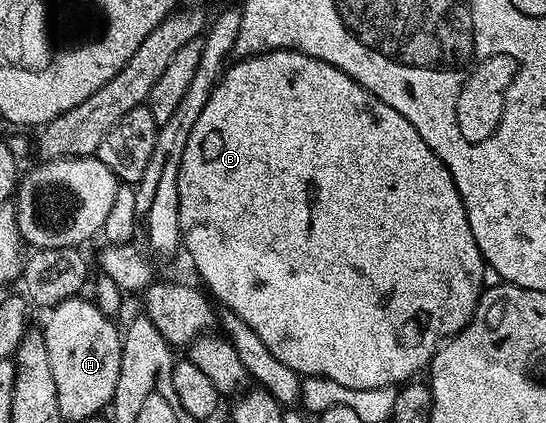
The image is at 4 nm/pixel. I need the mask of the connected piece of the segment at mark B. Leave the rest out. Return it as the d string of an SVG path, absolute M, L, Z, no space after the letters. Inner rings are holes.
M268 50L265 54L253 54L250 58L242 58L233 61L231 65L221 74L219 82L212 90L210 100L206 100L206 108L198 116L194 129L190 132L190 140L186 140L186 152L182 152L182 168L178 168L178 220L180 221L180 237L183 249L188 249L188 254L192 257L192 262L196 265L196 270L200 273L200 278L205 282L207 293L221 307L233 310L254 332L258 332L262 344L282 360L291 370L295 370L301 376L315 376L317 378L329 378L334 380L334 384L342 384L346 388L386 388L393 384L403 384L415 379L420 369L427 367L431 363L432 357L440 349L442 343L457 334L466 323L470 322L476 314L476 306L480 302L480 296L485 289L484 270L486 274L486 263L478 244L474 240L474 232L470 232L470 220L466 220L466 208L462 204L462 196L458 196L458 188L442 160L434 156L430 144L418 136L418 128L406 120L390 104L382 104L378 96L374 96L362 84L358 84L346 72L342 72L336 66L326 64L309 54L303 54L300 50Z

